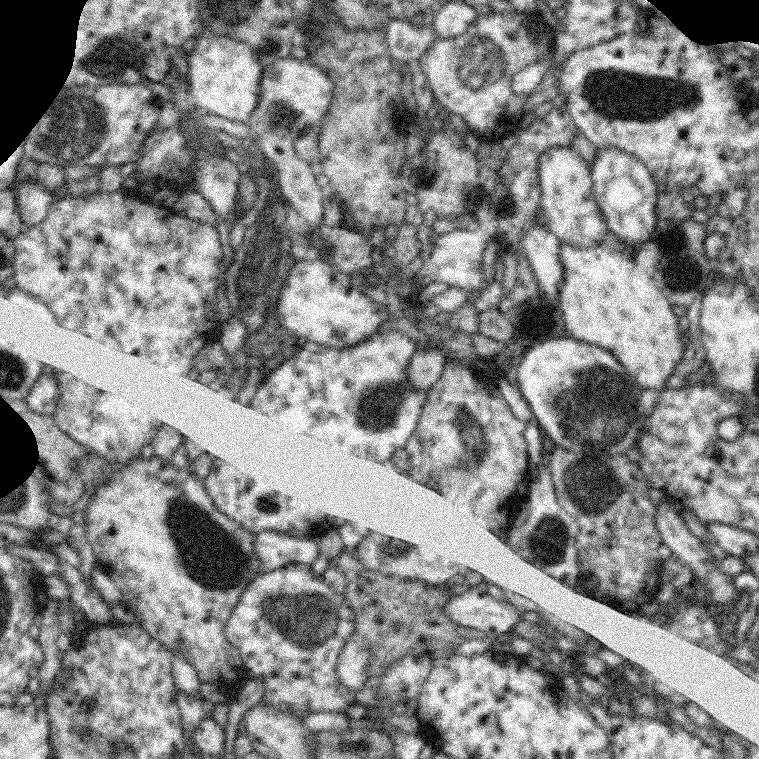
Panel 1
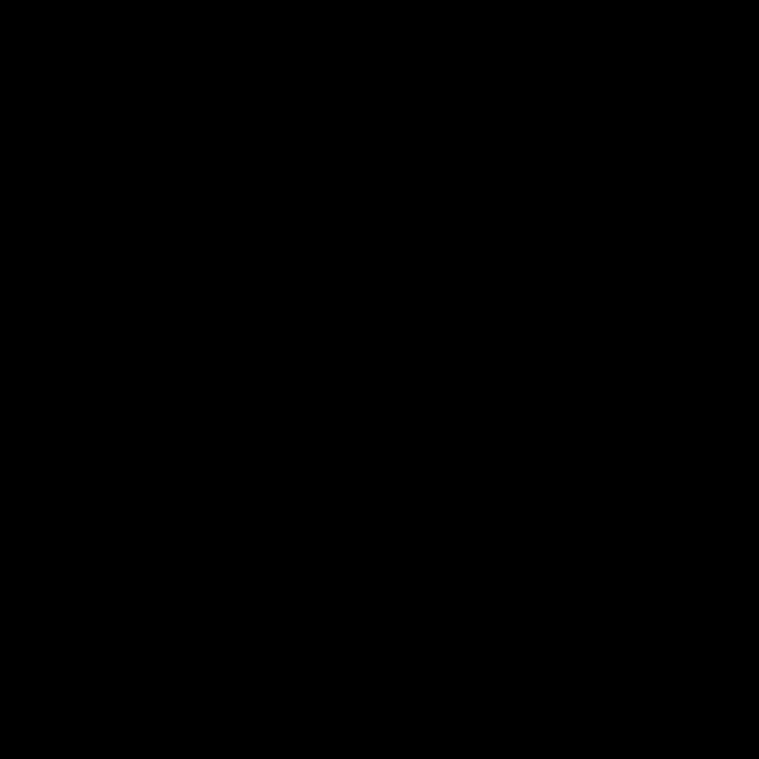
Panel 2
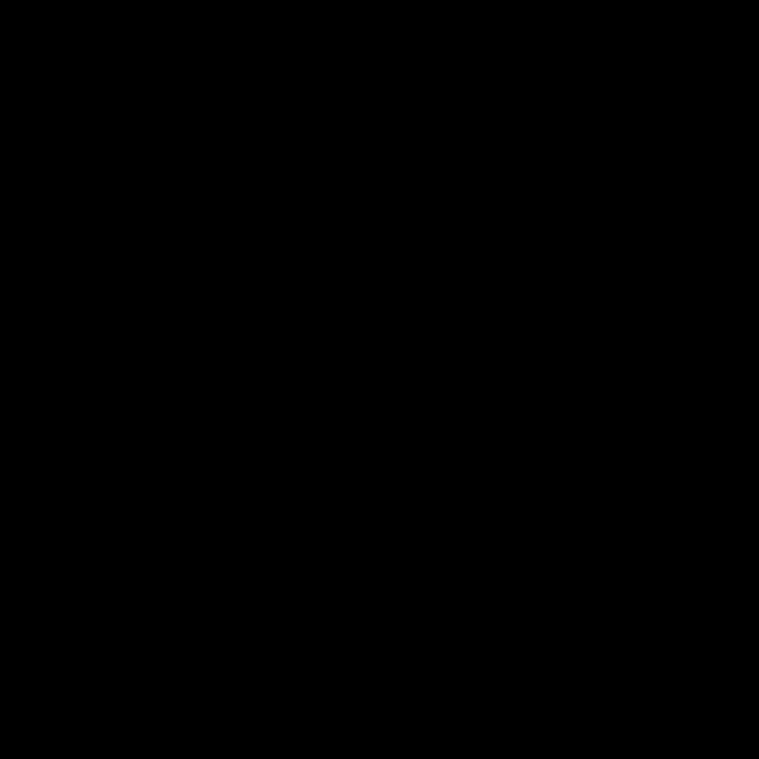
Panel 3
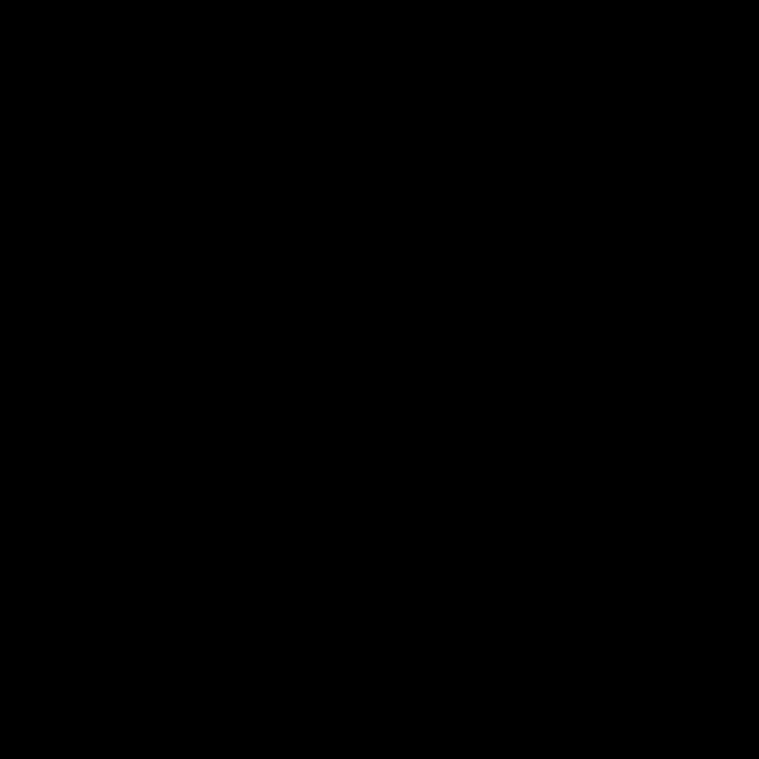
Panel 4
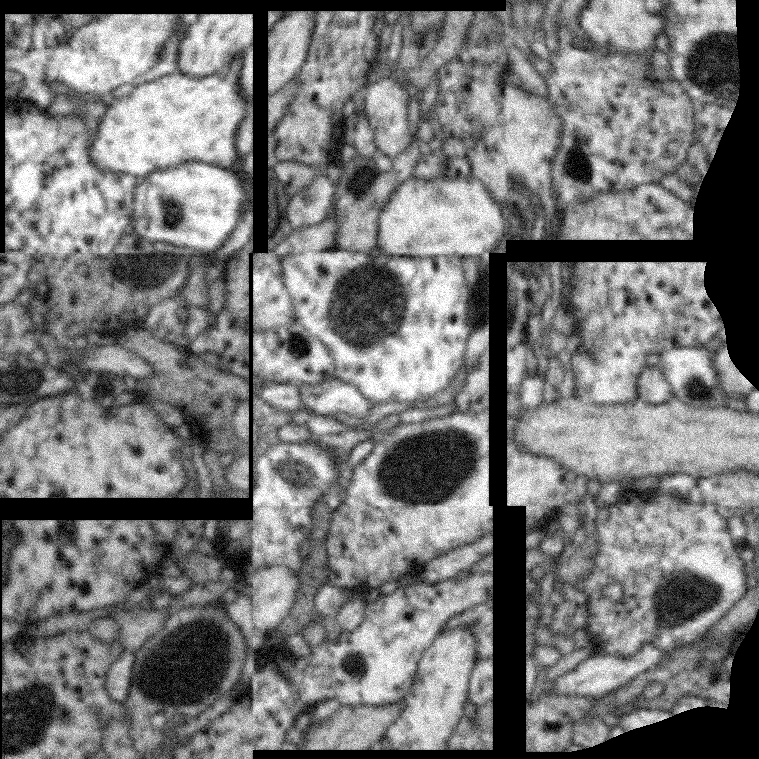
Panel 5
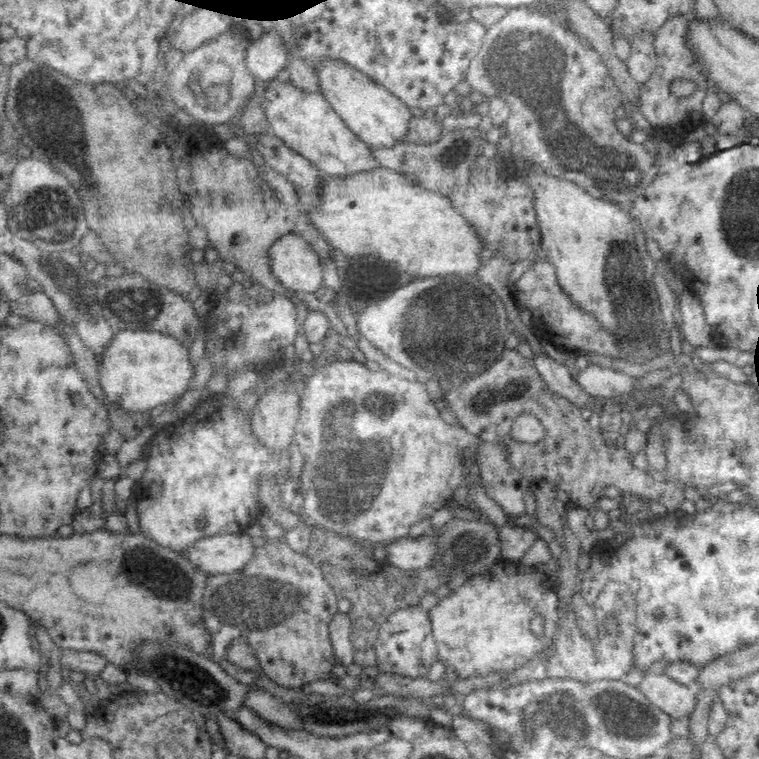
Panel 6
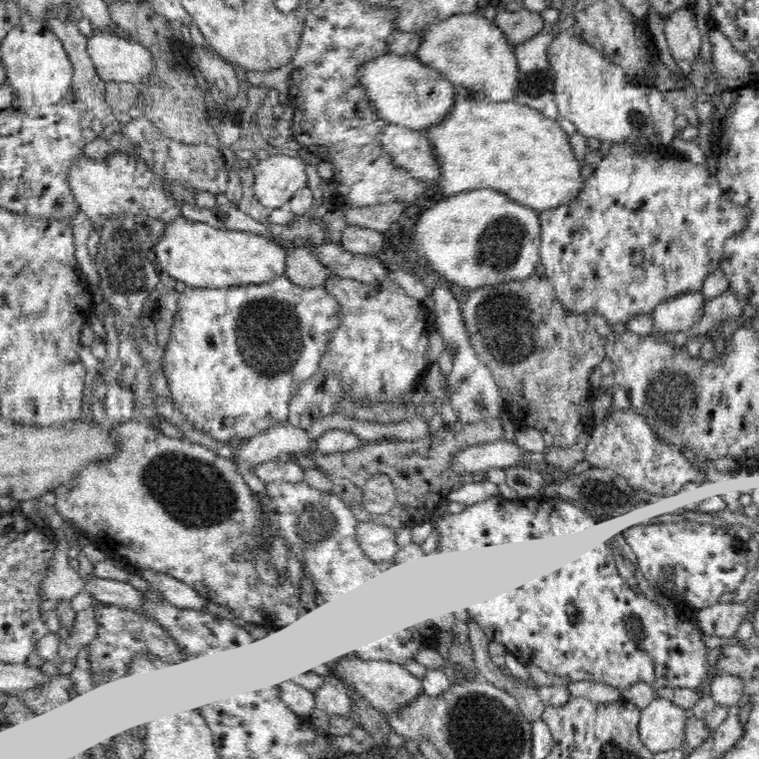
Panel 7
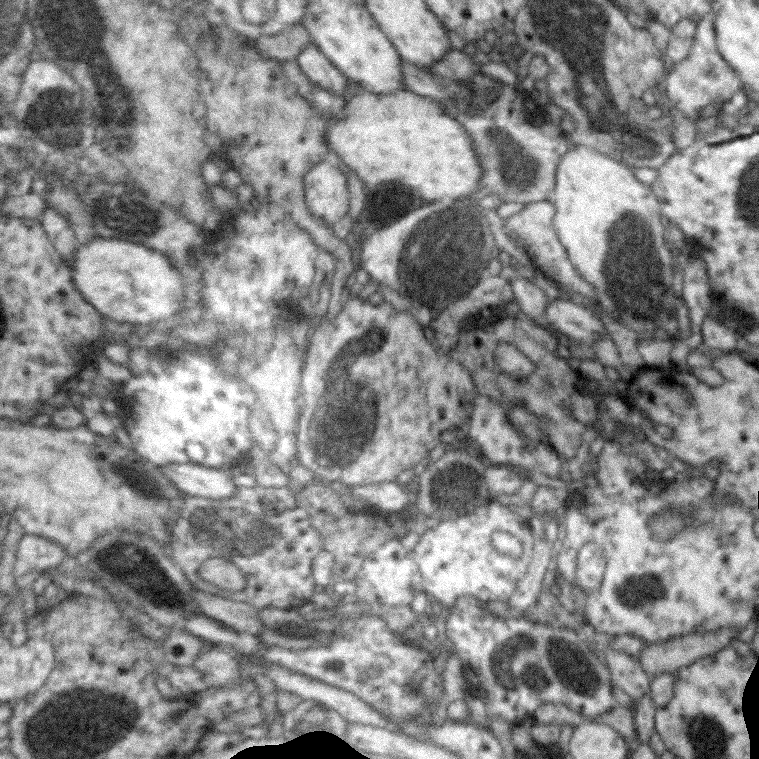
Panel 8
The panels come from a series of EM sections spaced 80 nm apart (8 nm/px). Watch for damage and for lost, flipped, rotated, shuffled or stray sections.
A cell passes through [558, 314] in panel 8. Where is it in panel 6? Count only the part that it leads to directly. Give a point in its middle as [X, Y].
[605, 383]

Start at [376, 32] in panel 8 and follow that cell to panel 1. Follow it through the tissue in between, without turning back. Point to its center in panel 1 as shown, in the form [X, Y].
[571, 214]

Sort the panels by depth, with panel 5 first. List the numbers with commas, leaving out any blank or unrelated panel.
5, 7, 1, 6, 8

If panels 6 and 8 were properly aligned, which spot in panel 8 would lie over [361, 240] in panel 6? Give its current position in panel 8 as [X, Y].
[389, 164]

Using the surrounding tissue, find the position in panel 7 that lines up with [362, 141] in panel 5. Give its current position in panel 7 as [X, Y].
[307, 197]

